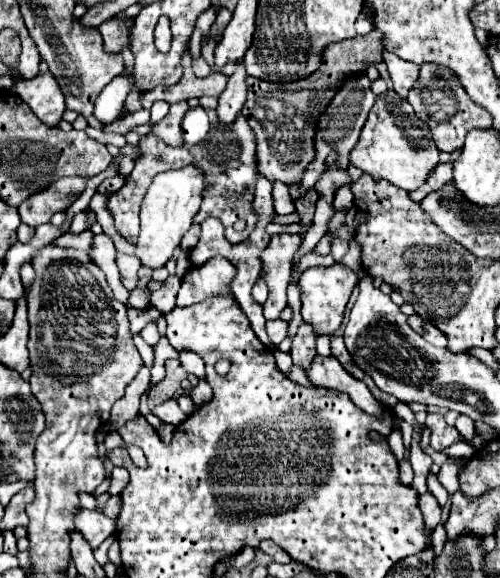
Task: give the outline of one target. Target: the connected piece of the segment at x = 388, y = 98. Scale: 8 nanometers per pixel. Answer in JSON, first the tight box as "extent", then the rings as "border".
{"extent":[350,90,438,192],"border":[[[394,90],[376,96],[376,104],[368,114],[368,120],[360,132],[356,146],[350,152],[350,164],[370,174],[372,178],[384,178],[406,192],[412,192],[424,184],[432,166],[438,164],[438,146],[432,140],[432,132],[424,120],[420,120],[412,106],[400,98]]]}

